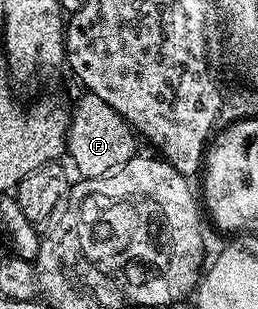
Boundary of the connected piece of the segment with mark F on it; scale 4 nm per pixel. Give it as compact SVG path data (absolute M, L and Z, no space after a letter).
M88 93L82 96L77 103L77 112L72 112L71 115L67 155L68 158L73 158L81 179L97 179L134 159L138 154L139 139L127 120L115 113L111 105Z

